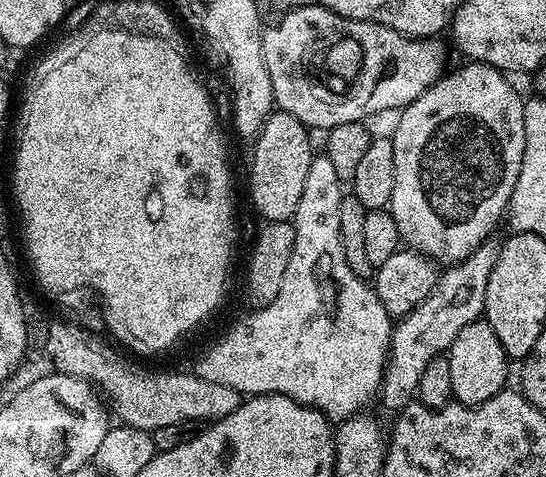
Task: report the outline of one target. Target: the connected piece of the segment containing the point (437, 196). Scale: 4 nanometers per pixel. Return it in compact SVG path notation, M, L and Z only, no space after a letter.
M468 61L463 65L465 67L460 67L457 71L449 70L441 75L435 85L426 89L426 93L422 93L422 97L415 99L409 107L403 108L398 115L400 120L396 123L396 132L391 132L390 135L394 145L394 193L390 197L388 207L394 217L394 225L398 225L400 242L405 248L411 249L440 265L460 263L466 257L470 257L470 253L474 253L474 249L489 242L491 235L488 234L499 223L502 223L508 210L510 193L514 193L514 181L518 181L518 169L522 169L522 153L526 141L526 133L524 132L525 100L520 99L519 93L512 88L512 83L508 80L511 78L489 63Z

